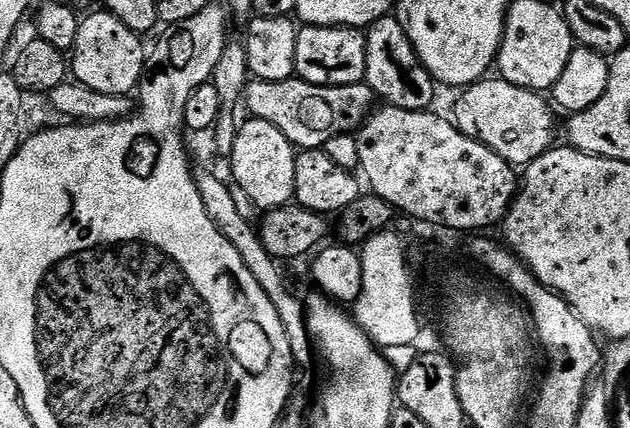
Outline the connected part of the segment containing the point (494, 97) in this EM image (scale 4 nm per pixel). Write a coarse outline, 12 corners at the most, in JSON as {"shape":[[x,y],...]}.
{"shape":[[501,77],[459,94],[452,122],[515,168],[555,146],[555,108]]}

